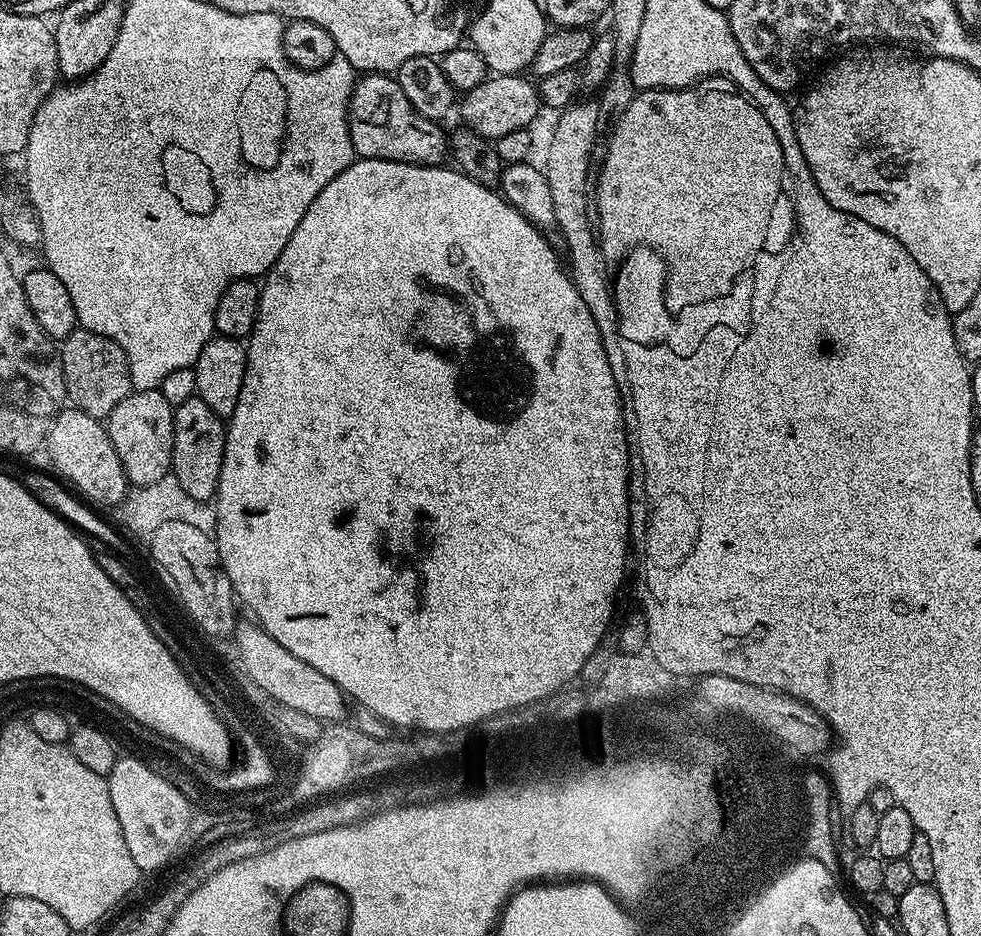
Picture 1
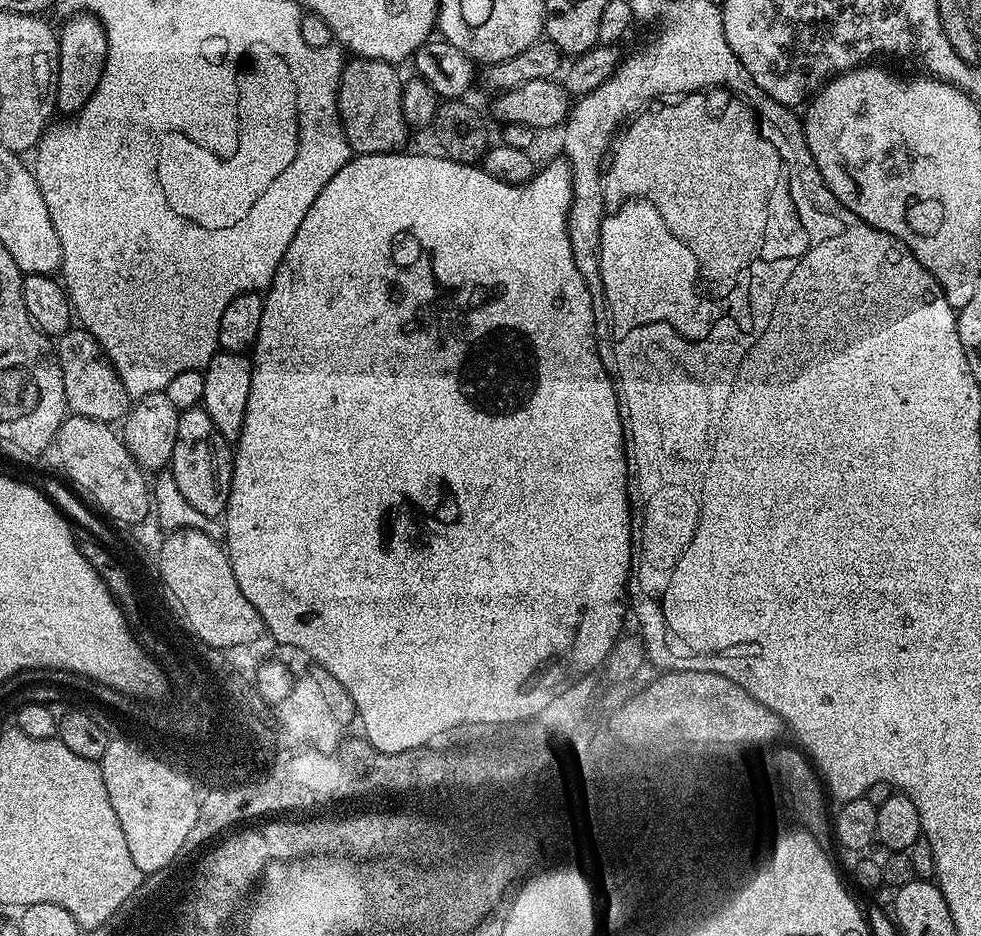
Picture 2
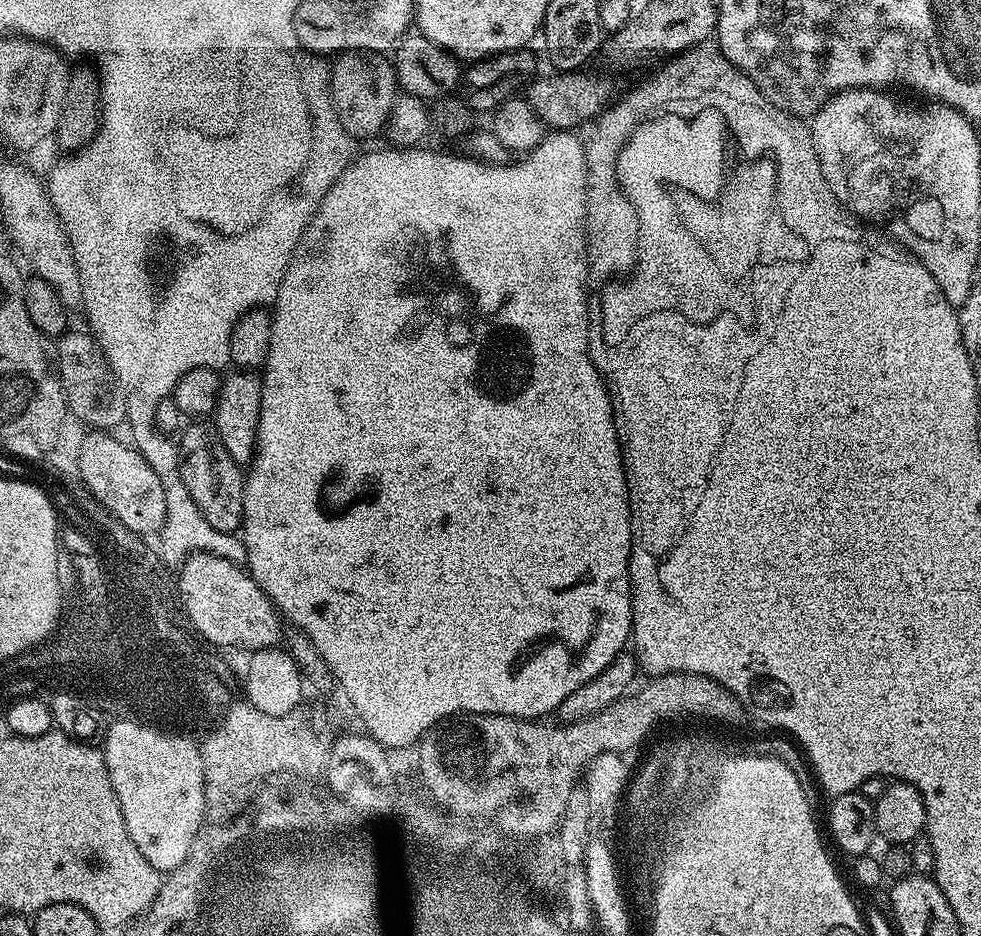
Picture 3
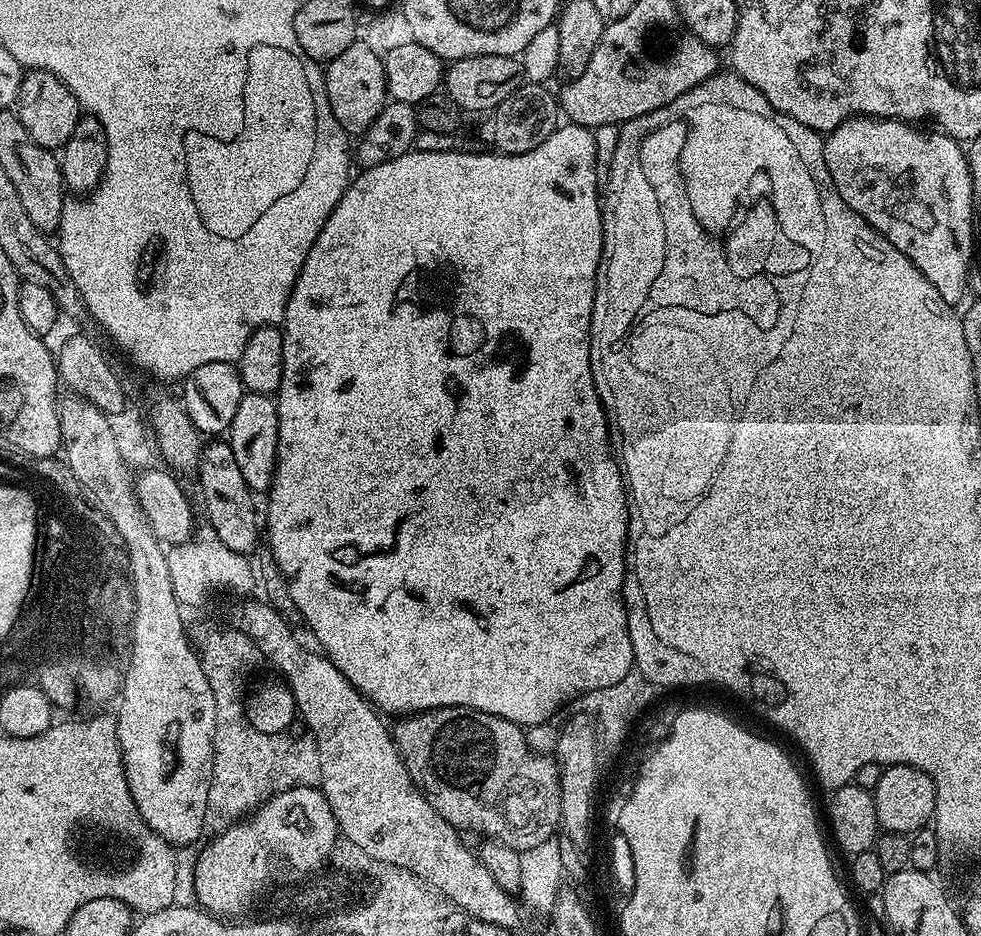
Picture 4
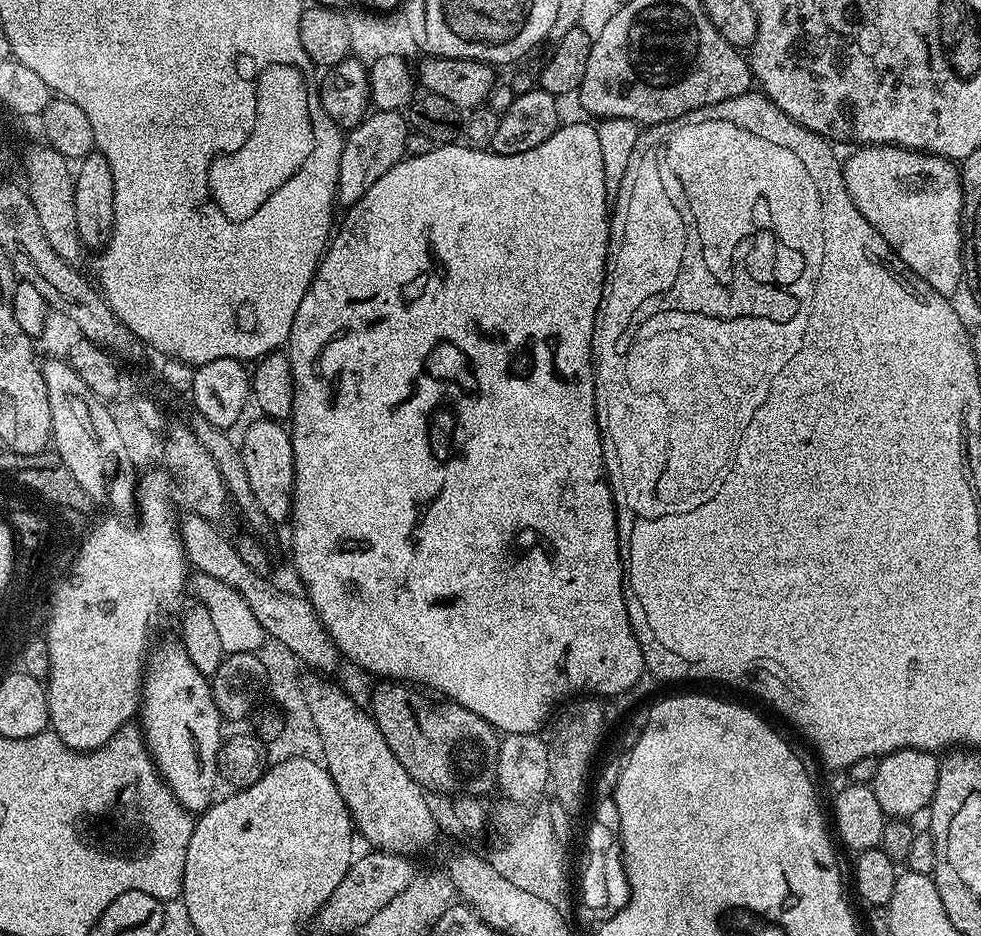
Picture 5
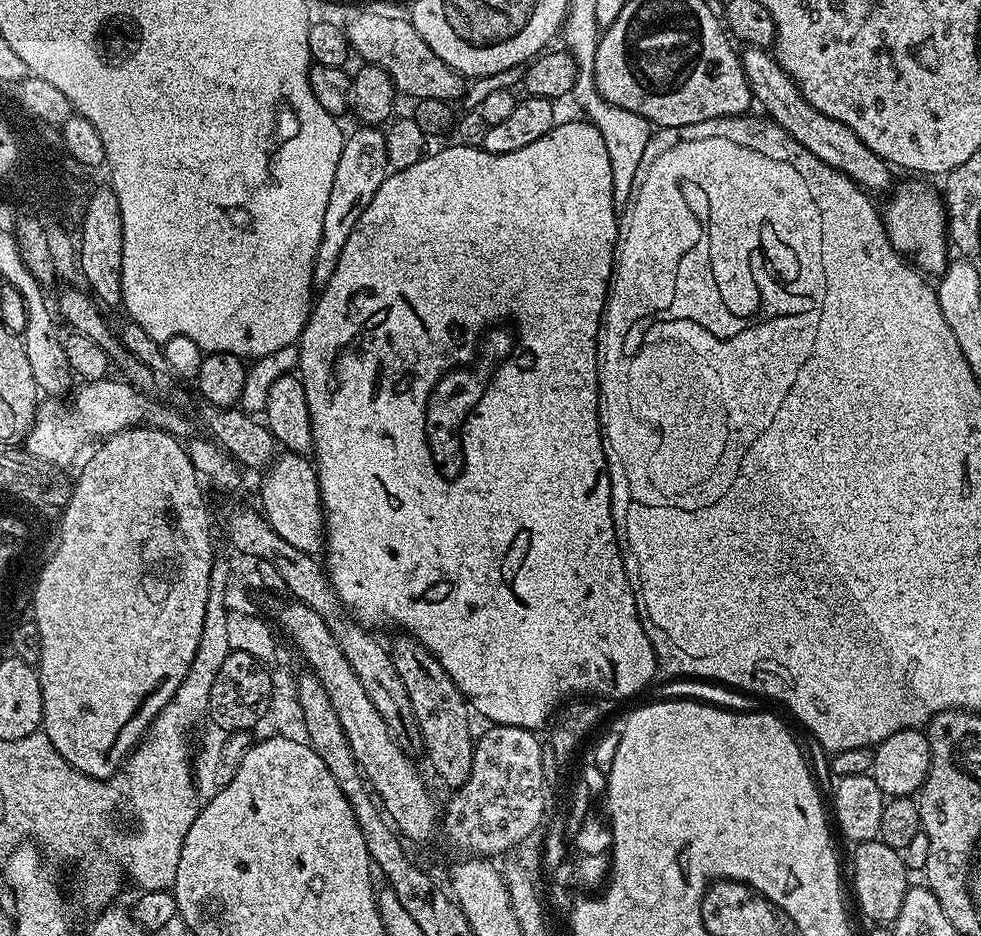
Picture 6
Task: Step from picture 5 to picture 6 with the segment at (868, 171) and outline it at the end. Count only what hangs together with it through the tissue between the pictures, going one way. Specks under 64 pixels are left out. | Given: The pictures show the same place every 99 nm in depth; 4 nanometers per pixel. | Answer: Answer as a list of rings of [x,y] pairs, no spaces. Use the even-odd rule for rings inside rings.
[[[908,178],[905,184],[897,183],[891,189],[892,197],[882,208],[884,229],[890,242],[901,256],[907,258],[921,273],[942,274],[948,269],[950,255],[950,233],[948,214],[941,193],[931,188],[931,183],[920,178]]]

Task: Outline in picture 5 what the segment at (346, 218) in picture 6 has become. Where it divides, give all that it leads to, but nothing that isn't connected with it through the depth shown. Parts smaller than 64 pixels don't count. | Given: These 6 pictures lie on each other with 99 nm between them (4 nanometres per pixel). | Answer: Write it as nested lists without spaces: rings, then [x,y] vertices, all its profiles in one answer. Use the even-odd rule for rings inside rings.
[[[373,111],[364,117],[363,122],[351,129],[344,138],[344,150],[340,163],[340,174],[336,183],[336,198],[341,205],[356,204],[386,170],[390,170],[399,160],[404,159],[408,152],[410,125],[403,111]]]

